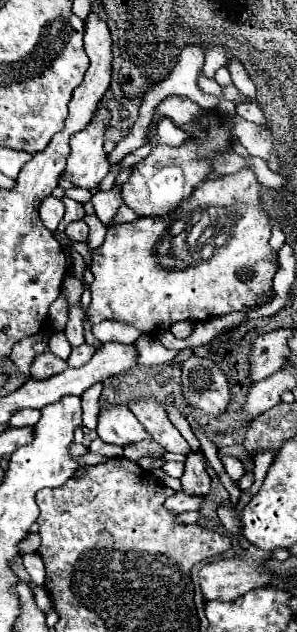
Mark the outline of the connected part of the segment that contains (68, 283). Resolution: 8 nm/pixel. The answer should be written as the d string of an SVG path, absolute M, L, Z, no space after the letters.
M69 275L69 277L63 281L63 289L65 289L65 293L67 293L67 301L69 301L69 305L79 303L81 293L83 293L83 285L81 285L81 281L77 281L73 275Z

